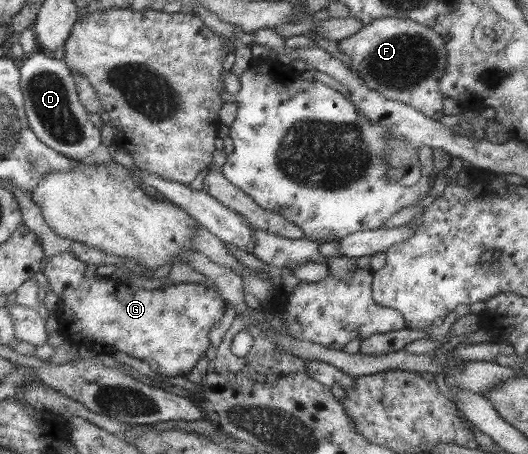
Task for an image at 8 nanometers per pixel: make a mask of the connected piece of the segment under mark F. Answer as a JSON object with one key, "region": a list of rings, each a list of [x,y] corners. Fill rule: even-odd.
{"region":[[[395,17],[375,19],[355,34],[339,39],[337,49],[349,57],[347,68],[361,77],[369,90],[401,101],[435,120],[441,118],[440,80],[448,66],[448,52],[444,39],[427,25]]]}

